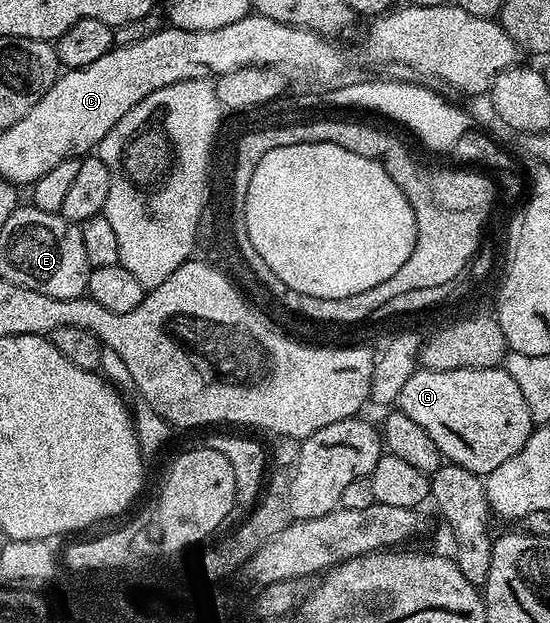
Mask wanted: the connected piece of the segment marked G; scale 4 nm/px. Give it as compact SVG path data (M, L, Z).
M504 367L496 368L464 368L463 370L443 370L436 372L430 368L421 368L407 378L401 391L399 410L407 414L418 426L427 430L431 442L439 446L442 457L450 464L463 466L463 470L471 470L476 476L486 477L495 466L503 466L507 458L515 458L519 450L533 433L534 423L531 410L527 410L527 402L519 391L515 378L505 372Z

